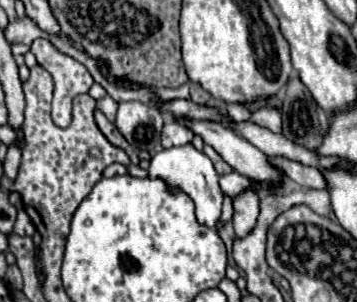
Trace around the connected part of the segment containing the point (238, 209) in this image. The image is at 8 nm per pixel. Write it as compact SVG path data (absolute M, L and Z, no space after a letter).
M245 191L233 199L233 207L235 207L233 229L235 235L243 239L243 235L249 235L255 229L257 215L259 215L259 197L255 191Z

